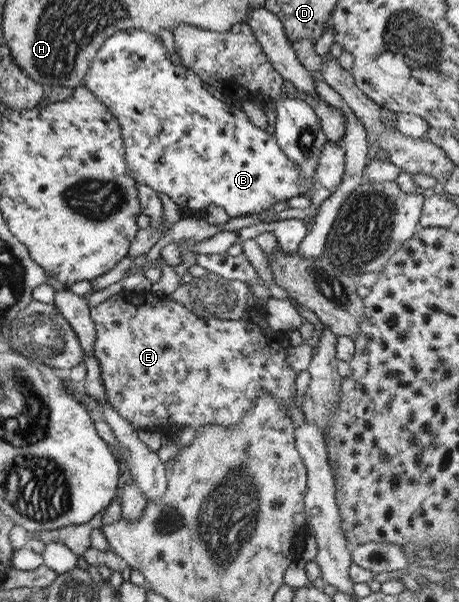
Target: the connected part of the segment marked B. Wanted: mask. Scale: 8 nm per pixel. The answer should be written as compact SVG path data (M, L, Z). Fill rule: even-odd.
M131 27L130 29L119 30L118 33L107 37L95 54L94 60L90 62L90 66L88 66L88 70L86 70L84 78L82 78L81 86L88 89L88 93L92 93L92 97L96 101L100 101L102 107L106 107L108 111L112 112L115 120L118 120L118 129L124 147L123 157L135 182L140 186L148 185L157 193L167 195L178 206L183 216L200 216L209 204L221 207L230 218L238 217L238 215L252 215L253 213L261 214L276 201L297 197L301 191L305 191L309 187L312 188L312 185L314 185L314 181L301 178L299 171L295 168L295 163L292 163L276 145L273 135L268 135L264 129L254 127L240 107L228 107L226 103L214 99L206 89L202 88L202 81L192 71L188 70L188 67L174 66L169 61L169 58L166 58L160 39L151 33Z

